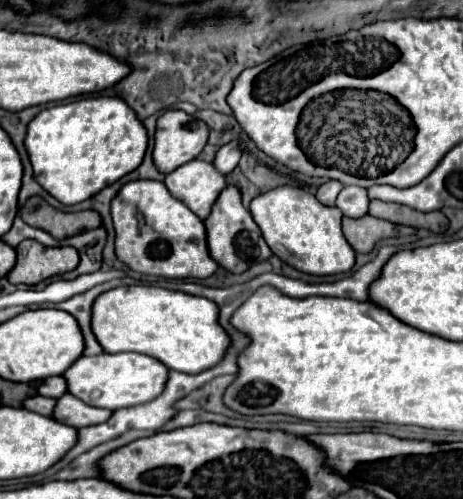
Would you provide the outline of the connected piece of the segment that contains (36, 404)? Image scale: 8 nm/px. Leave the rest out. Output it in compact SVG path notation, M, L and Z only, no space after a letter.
M31 396L23 402L23 406L31 412L37 412L41 416L51 416L53 412L53 406L55 406L55 400L53 398L45 398L45 396Z

